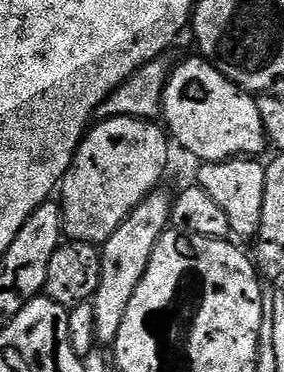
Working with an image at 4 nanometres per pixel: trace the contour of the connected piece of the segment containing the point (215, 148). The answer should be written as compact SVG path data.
M193 57L179 66L177 63L166 82L161 117L166 118L164 126L169 137L202 164L258 156L268 143L255 95L228 80L205 58Z

